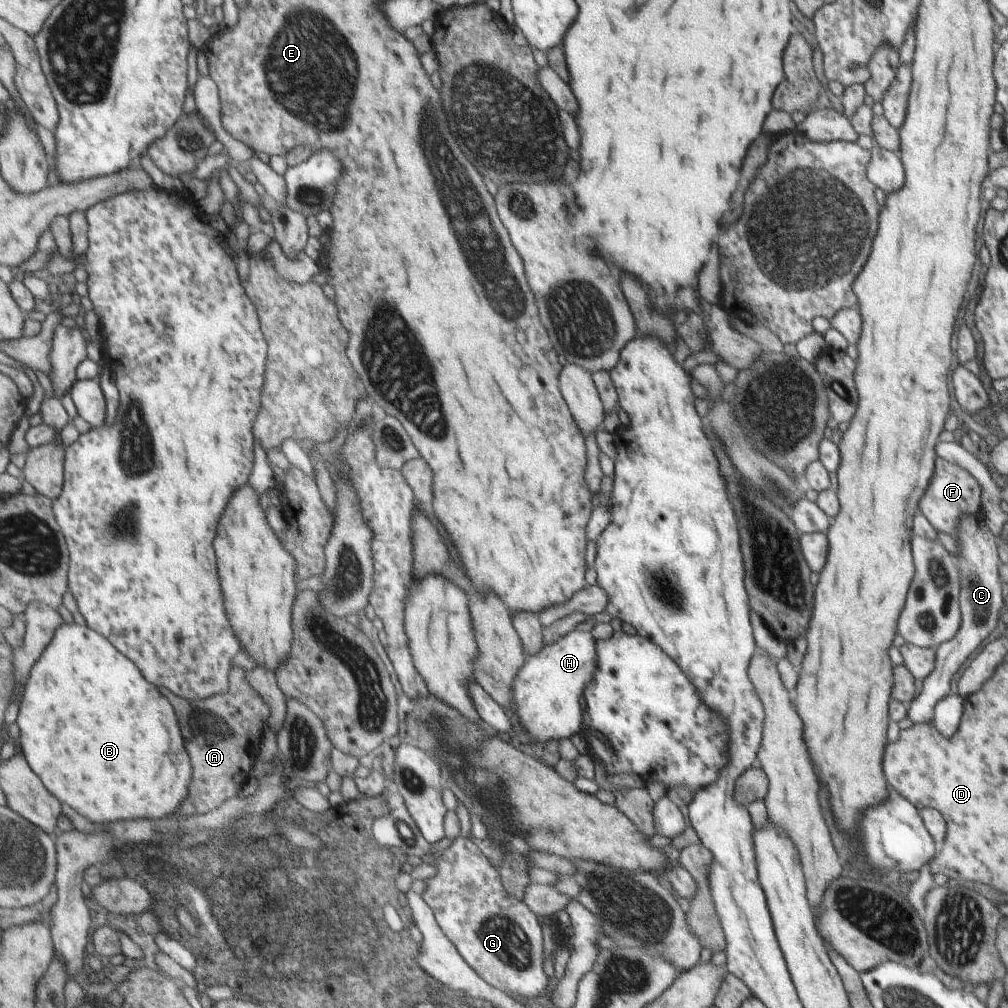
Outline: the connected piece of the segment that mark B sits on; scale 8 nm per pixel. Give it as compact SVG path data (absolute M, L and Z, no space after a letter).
M74 622L61 624L53 636L53 640L47 644L43 650L41 658L37 664L31 668L29 680L26 682L25 702L21 708L21 714L17 714L16 723L20 729L18 740L22 753L25 754L29 766L33 768L35 774L46 784L46 788L60 802L71 806L76 812L85 816L91 823L113 823L119 820L137 820L137 818L147 818L147 820L163 820L171 814L181 813L181 804L189 798L189 788L193 784L193 764L187 746L186 738L183 738L179 718L175 714L175 708L171 702L159 692L155 684L145 680L141 670L133 660L129 660L125 654L121 654L105 635L91 629L88 625L79 625Z

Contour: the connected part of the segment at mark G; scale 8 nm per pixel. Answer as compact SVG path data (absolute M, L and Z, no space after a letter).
M455 838L449 848L442 850L435 861L435 876L427 880L427 886L420 895L429 906L437 926L445 938L455 946L455 950L465 964L486 984L509 994L525 998L539 998L547 986L547 978L541 970L541 928L533 912L519 898L507 894L501 884L495 868L479 852L479 848L466 838Z

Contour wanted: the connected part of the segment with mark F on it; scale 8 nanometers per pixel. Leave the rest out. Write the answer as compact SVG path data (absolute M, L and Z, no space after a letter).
M939 458L939 462L935 462L935 478L931 478L931 490L927 490L927 494L923 494L923 502L919 502L919 510L931 527L936 532L954 537L959 516L977 515L981 512L980 508L981 490L977 480L967 470Z

